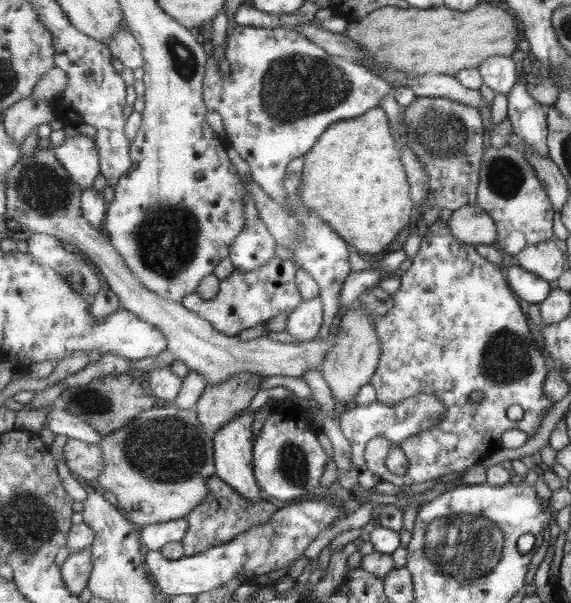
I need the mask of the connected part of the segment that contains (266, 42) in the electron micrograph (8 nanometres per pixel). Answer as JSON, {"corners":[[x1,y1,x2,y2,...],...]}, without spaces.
{"corners":[[236,25,230,33,226,53,226,59,229,59,231,65,230,74,223,78,217,64,209,57,204,80,207,109,221,115,229,145,247,161,252,179,289,211,292,209,290,195,286,190,286,176,291,162,305,156,331,124,362,116,395,89,363,65,327,54,301,34,287,27,264,29]]}

